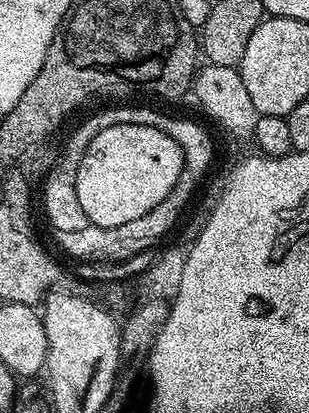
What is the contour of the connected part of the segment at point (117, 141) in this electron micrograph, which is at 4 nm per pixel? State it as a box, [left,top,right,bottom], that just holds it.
[77,125,183,227]

